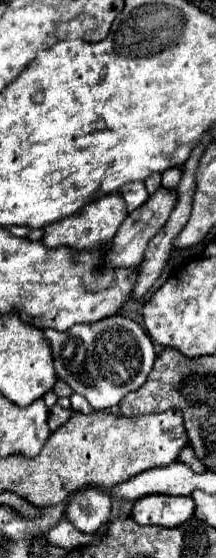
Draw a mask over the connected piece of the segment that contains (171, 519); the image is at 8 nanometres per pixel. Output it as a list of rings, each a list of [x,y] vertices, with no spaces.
[[[143,496],[135,500],[131,516],[141,526],[165,526],[175,528],[193,516],[193,500],[189,496]]]

